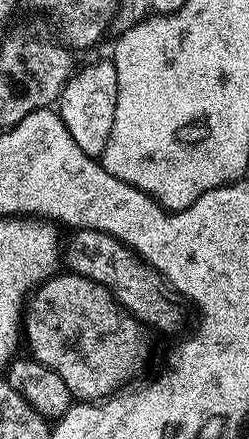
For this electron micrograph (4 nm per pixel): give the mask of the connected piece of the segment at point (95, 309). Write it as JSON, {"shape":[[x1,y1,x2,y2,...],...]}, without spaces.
{"shape":[[55,273,29,296,24,312,24,343,30,346,29,354,34,360,48,365,52,373,64,380,75,400,102,401,121,392,130,385,125,383,132,382,141,373,142,350,146,347,148,331,104,285,83,275,62,274]]}

